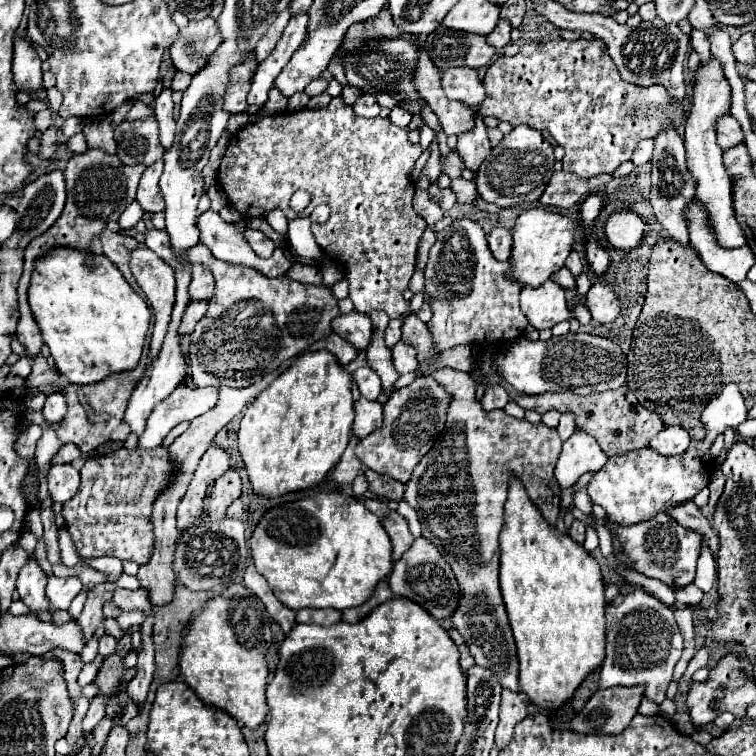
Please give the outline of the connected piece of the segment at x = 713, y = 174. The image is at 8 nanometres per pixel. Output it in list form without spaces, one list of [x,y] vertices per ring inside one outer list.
[[[709,58],[709,62],[699,64],[693,74],[693,102],[689,116],[685,120],[685,150],[687,150],[687,166],[695,180],[695,202],[703,204],[707,210],[707,218],[713,226],[713,234],[717,244],[723,248],[739,248],[745,244],[745,236],[741,226],[735,220],[735,212],[731,206],[731,176],[723,166],[723,150],[717,146],[717,118],[729,114],[731,94],[729,82],[725,82],[725,74],[721,70],[719,58]]]

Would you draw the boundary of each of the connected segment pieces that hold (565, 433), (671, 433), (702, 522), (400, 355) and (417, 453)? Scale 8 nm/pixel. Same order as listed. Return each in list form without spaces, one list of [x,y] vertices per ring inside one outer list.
[[[561,414],[561,422],[557,426],[557,432],[561,436],[561,440],[565,442],[575,430],[575,422],[573,422],[573,414]]]
[[[667,426],[657,436],[651,438],[649,446],[663,456],[675,456],[675,454],[683,454],[689,442],[691,438],[681,426]]]
[[[693,502],[673,506],[673,508],[669,508],[667,514],[671,518],[675,518],[677,522],[681,522],[681,526],[687,526],[689,530],[699,532],[701,538],[709,544],[709,550],[713,554],[719,552],[719,536],[717,536],[717,532],[711,528],[711,522],[707,520],[707,516]]]
[[[397,342],[393,346],[393,364],[399,374],[415,372],[417,368],[417,352],[407,342]]]
[[[421,376],[415,378],[409,386],[399,388],[395,392],[391,392],[383,404],[383,424],[381,428],[375,430],[375,434],[369,434],[365,438],[361,438],[355,446],[355,456],[373,472],[377,474],[387,474],[391,478],[395,478],[397,482],[405,484],[409,482],[413,468],[421,462],[421,458],[431,450],[433,442],[439,438],[441,430],[445,428],[445,418],[447,418],[447,406],[449,404],[449,394],[441,388],[439,382],[435,382],[431,376]]]

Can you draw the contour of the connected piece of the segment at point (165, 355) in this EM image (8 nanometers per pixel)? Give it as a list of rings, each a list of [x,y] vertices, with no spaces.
[[[191,266],[177,268],[175,270],[175,278],[177,278],[177,298],[175,298],[175,306],[173,306],[169,330],[167,330],[167,336],[165,336],[163,346],[161,346],[161,354],[157,354],[155,362],[151,362],[151,366],[147,366],[143,378],[139,380],[139,384],[135,386],[133,394],[131,394],[131,400],[129,400],[129,406],[127,406],[127,412],[125,412],[125,422],[131,426],[131,432],[137,432],[137,434],[141,434],[145,430],[145,422],[147,422],[147,416],[151,414],[153,406],[157,402],[165,400],[167,394],[173,392],[185,380],[185,376],[187,376],[187,362],[185,362],[185,356],[181,352],[181,340],[179,340],[179,324],[181,324],[183,312],[185,312],[185,308],[189,304]]]

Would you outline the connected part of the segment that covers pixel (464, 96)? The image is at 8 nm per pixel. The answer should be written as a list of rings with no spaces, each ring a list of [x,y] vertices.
[[[467,66],[443,72],[443,90],[451,100],[459,100],[471,108],[477,108],[485,98],[483,82],[479,80],[477,70]]]

